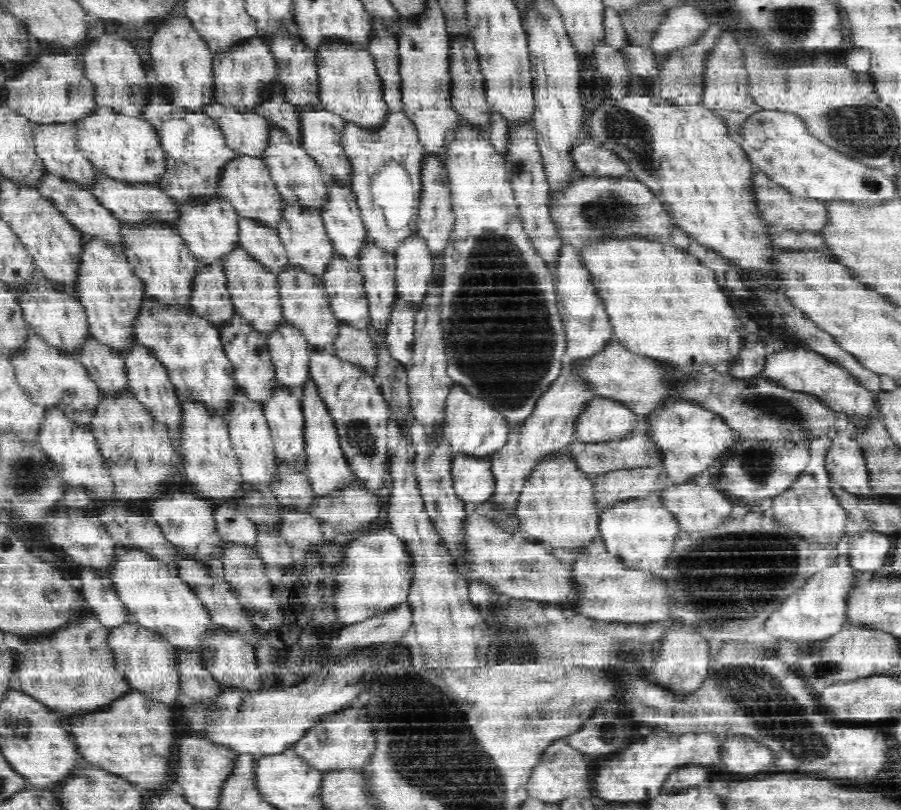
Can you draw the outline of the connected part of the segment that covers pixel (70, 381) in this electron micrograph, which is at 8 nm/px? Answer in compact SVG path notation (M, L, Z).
M33 335L24 352L12 361L17 370L17 381L28 393L34 404L44 405L47 409L58 409L76 426L90 429L94 414L104 396L98 383L90 377L87 369L67 353L55 349L40 337Z

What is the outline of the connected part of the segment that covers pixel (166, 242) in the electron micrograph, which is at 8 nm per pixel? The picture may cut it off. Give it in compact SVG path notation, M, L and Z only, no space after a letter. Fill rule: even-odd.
M143 225L140 228L127 226L125 230L126 258L130 265L134 267L134 272L144 281L146 298L152 303L158 303L168 309L186 309L191 308L198 274L202 269L199 266L198 259L188 250L183 238L177 233L176 229L167 228L159 225Z

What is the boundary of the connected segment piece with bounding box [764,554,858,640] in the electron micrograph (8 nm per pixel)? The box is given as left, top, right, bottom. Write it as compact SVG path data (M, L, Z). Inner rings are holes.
M842 554L833 565L826 565L820 572L810 576L801 587L795 587L786 595L778 608L770 614L770 618L764 622L764 630L768 630L772 636L790 640L818 640L830 634L838 634L848 626L848 600L856 588L856 569L850 556Z

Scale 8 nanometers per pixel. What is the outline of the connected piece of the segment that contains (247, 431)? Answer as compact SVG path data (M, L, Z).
M241 393L237 394L236 404L228 421L231 442L236 449L242 467L242 476L249 489L260 493L270 493L273 490L274 482L278 482L278 468L280 462L270 431L270 425L266 420L263 405L252 402Z

